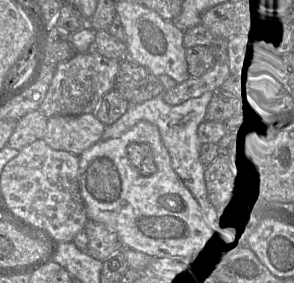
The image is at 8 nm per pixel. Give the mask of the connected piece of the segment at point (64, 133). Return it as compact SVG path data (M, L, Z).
M95 113L51 116L42 139L54 150L80 156L101 139L105 127Z

